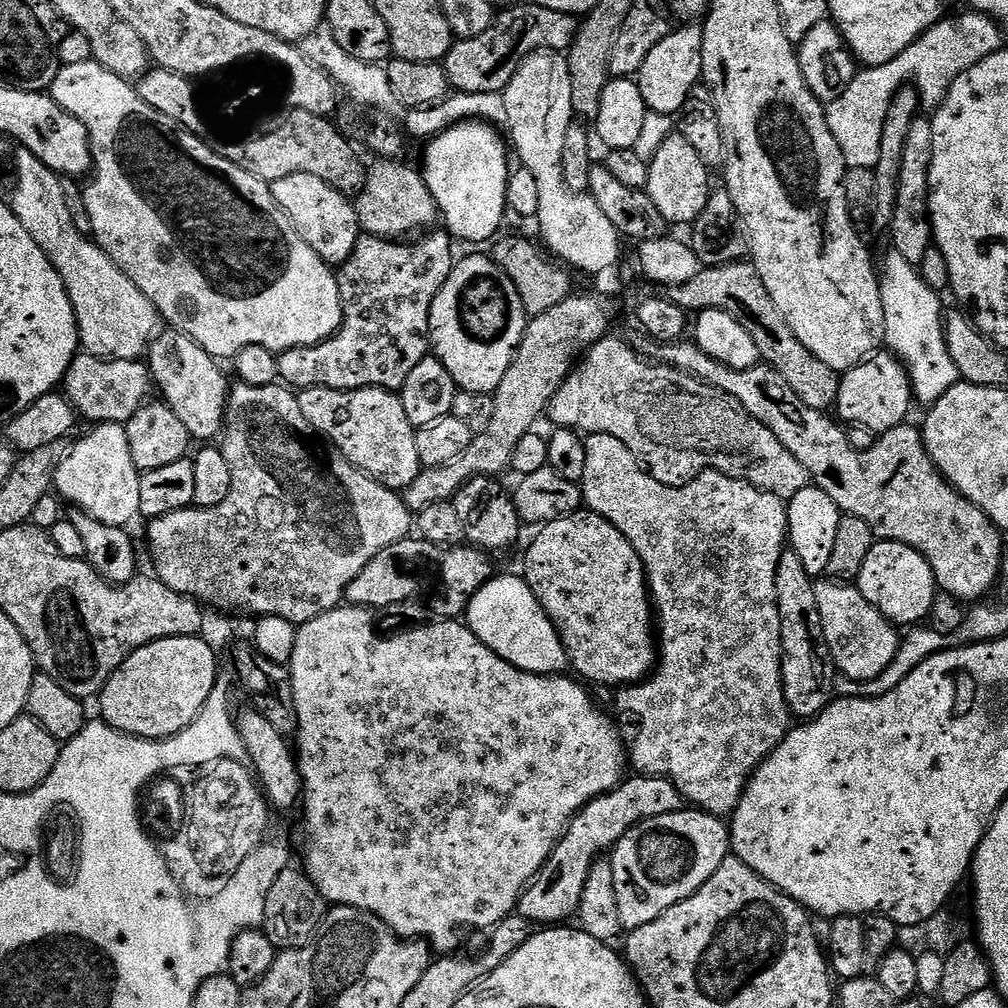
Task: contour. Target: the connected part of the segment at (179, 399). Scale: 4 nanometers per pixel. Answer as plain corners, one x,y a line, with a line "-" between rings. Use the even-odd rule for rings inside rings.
164,330
148,346
148,373
152,375
155,391
161,392
163,403
186,426
193,441
212,442
221,435
224,426
224,407
228,404
230,380
224,377
215,356
206,354
198,342
175,330
-
168,331
168,332
167,332
-
220,367
220,368
219,368

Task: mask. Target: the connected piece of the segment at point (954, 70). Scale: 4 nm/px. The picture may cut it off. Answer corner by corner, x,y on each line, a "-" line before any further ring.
965,10
961,16
952,15
945,15
944,19
932,28
927,28
906,51
898,54
898,58
894,58
882,66
865,67
863,70
857,71
850,86
846,86
846,90
842,90
842,94
838,98
834,98
832,104
827,105
830,134
834,134
834,139
838,141
838,146
842,149
842,158
848,163
849,168
875,169
878,162
878,150
882,150
882,122
886,122
886,110
890,110
890,102
899,88
905,87
916,76
916,81
914,81
916,91
926,94
926,104
929,104
929,109
935,110
940,107
950,86
961,74
970,70
970,66
982,62
982,58
990,58
990,54
1000,51
1002,29
992,17
983,16
980,12
971,10

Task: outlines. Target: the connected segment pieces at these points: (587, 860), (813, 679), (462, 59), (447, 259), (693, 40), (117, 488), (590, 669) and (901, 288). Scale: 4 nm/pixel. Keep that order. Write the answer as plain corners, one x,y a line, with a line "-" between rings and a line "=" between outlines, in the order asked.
639,774
633,777
633,780
625,779
614,791
592,800
573,816
550,858
521,894
518,914
522,918
532,921
536,926
560,926
571,921
568,919
571,916
573,919
580,911
586,874
590,874
590,866
596,859
615,848
622,834
626,834
640,821
685,811
684,795
672,785
671,780
=
785,550
782,558
778,558
774,590
780,615
780,681
784,684
784,701
789,713
803,722
832,703
838,679
836,663
832,660
830,646
826,646
826,634
822,634
814,577
806,574
806,566
802,566
798,554
=
517,2
512,8
503,9
493,19
492,25
486,30
482,30
482,34
478,34
474,38
466,38
465,40
456,40
448,55
442,61
444,72
448,76
449,85
457,93
469,92
469,94
486,94
487,92
503,93
504,88
510,82
510,78
514,76
518,66
527,56
531,56
533,52
558,52
563,53
574,42
576,30
578,27
577,17
570,14
562,14
554,10
546,10
538,7
534,2
=
429,231
421,235
421,240
393,242
379,236
361,235
348,261
339,265
336,281
340,291
340,301
344,317
340,329
328,340
312,348
292,348
278,356
280,380
293,390
305,388
333,388
349,392
359,388
387,388
399,390
410,375
410,370
418,366
430,352
428,319
438,290
450,278
454,255
454,241
447,231
=
688,22
681,25
678,30
669,31
666,38
650,50
636,75
639,94
642,95
642,100
650,112
673,117
679,113
686,98
695,91
703,77
701,70
703,33
703,27
699,23
=
98,424
90,434
73,443
70,454
56,467
55,491
61,501
68,500
79,511
98,518
98,522
124,528
140,516
141,472
130,458
128,430
122,424
=
581,510
573,512
571,516
551,520
537,532
540,533
533,538
532,545
529,546
528,553
524,556
522,576
527,583
528,591
534,594
534,598
542,606
544,614
550,618
554,631
560,635
560,647
566,650
571,671
577,677
583,678
585,681
593,680
596,684
627,686
641,683
651,673
658,659
658,644
654,639
654,609
648,591
648,577
644,575
642,560
638,558
638,554
630,546
630,542
610,521
591,510
=
889,249
883,262
880,262
880,297
882,298
884,314
884,344
887,351
891,352
897,360
903,364
908,371
908,377
912,383
912,394
917,405
931,406
935,400
942,398
946,390
950,390
954,385
961,383
958,368
954,366
954,360
950,358
950,352
946,350
944,342
944,309
940,304
941,297
924,282
915,265
907,262
902,254
898,254
896,249

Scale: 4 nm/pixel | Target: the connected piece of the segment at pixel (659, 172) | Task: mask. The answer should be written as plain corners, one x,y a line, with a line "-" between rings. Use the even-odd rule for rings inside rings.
673,134
658,146
658,150
648,161
648,187
646,189
650,202
662,214
665,225
684,224
690,226
706,206
710,195
708,188
709,167
701,159
694,146
686,142
679,134

